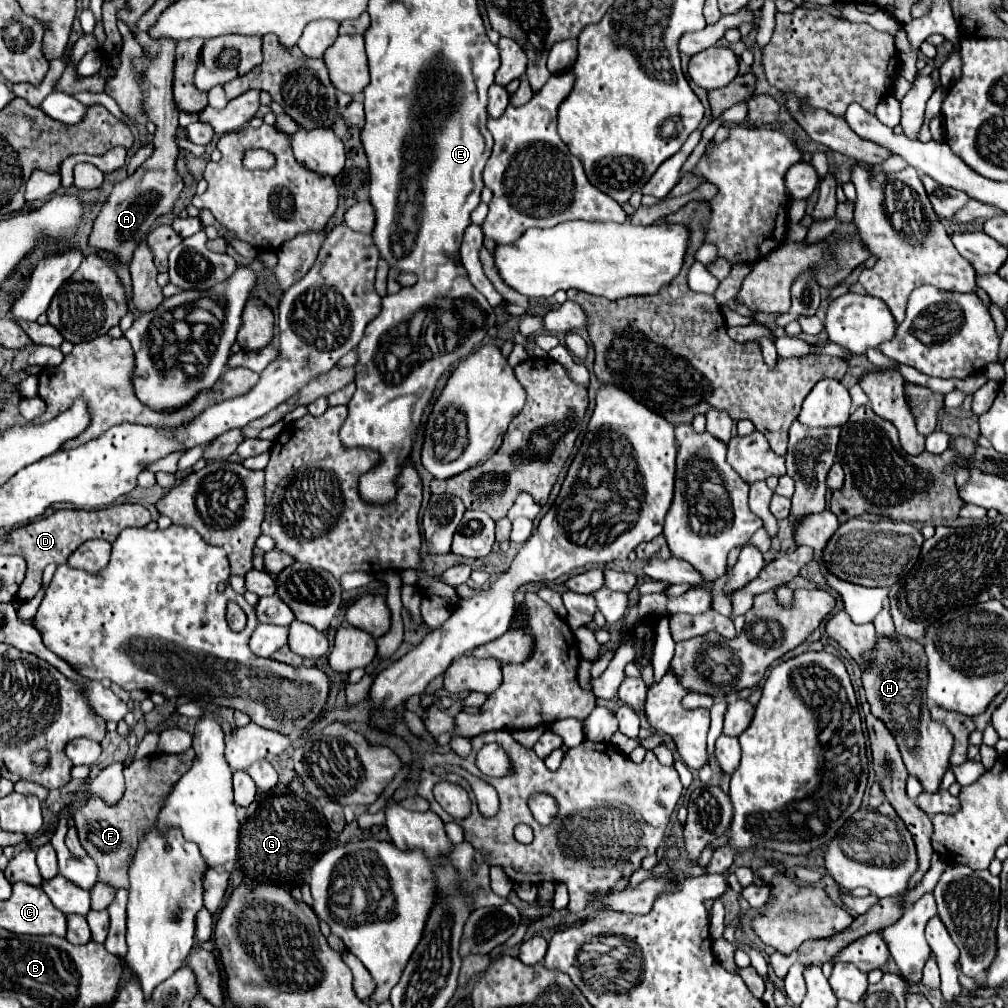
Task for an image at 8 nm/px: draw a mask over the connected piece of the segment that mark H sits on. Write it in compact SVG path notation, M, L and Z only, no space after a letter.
M877 638L875 660L867 672L863 672L863 688L867 702L871 704L871 714L881 718L897 740L907 772L923 784L927 794L939 792L943 774L949 768L949 756L953 750L953 736L943 726L931 720L927 706L927 664L921 642L909 642L907 638L885 640Z

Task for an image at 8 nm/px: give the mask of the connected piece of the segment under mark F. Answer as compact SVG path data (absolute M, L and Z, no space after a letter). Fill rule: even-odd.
M193 748L181 754L151 754L143 760L133 760L125 766L125 796L117 806L107 806L97 798L91 798L85 806L73 812L75 828L79 832L81 846L95 860L99 868L99 880L113 888L129 888L129 866L137 852L137 842L143 832L149 832L157 820L159 802L171 792L175 782L185 774L193 764ZM133 838L133 844L131 844Z

